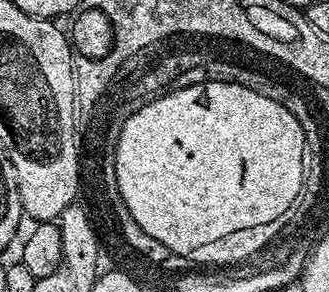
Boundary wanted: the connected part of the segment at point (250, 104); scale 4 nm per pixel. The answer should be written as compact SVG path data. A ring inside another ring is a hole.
M215 81L207 88L183 89L181 95L171 95L167 92L153 102L144 104L143 109L127 117L122 132L119 133L117 150L114 153L114 169L126 205L136 216L140 228L146 233L153 234L156 240L169 244L170 250L174 253L177 249L197 247L199 241L213 239L215 233L229 231L231 225L262 223L263 217L277 215L278 209L289 211L291 203L296 201L297 194L301 191L301 182L305 179L306 132L300 127L300 118L293 111L283 109L283 105L263 97L263 93L255 93L255 89L246 87L225 88L219 81Z

